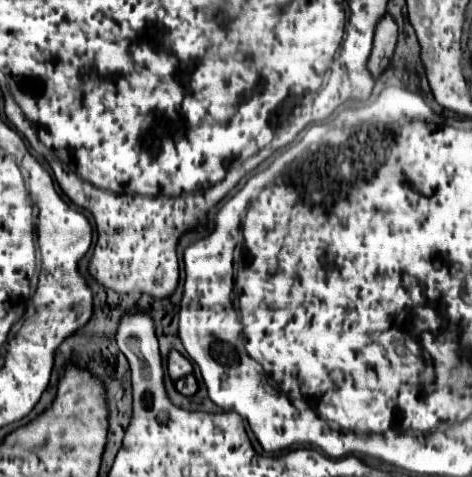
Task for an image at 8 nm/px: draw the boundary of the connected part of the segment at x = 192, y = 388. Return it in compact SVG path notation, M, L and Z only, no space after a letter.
M189 374L189 376L185 376L185 378L179 378L177 382L175 382L175 388L181 392L181 394L185 394L185 396L191 396L191 394L195 394L197 392L197 380L195 380L195 376L193 374Z

